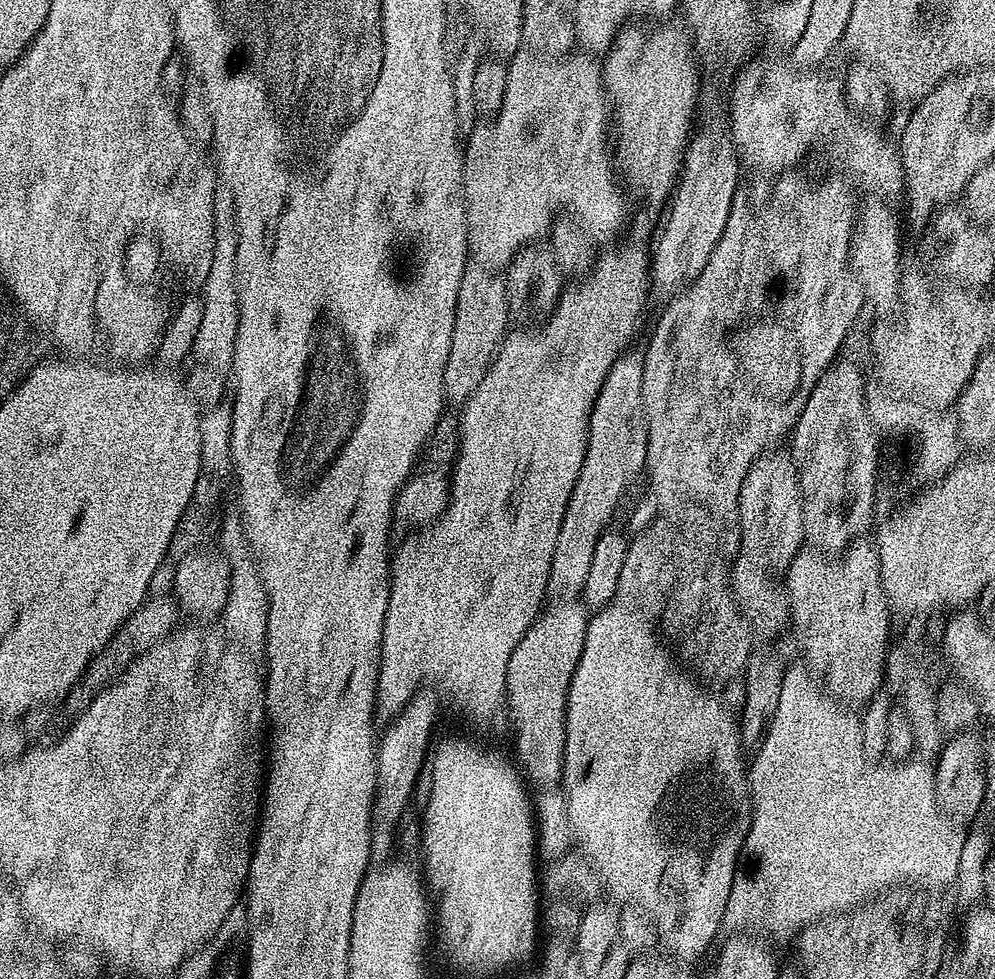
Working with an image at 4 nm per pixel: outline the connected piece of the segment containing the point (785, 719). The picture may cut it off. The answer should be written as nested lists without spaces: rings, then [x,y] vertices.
[[[797,662],[793,668],[785,667],[782,694],[778,697],[778,710],[774,710],[774,718],[770,722],[768,732],[762,737],[759,748],[755,749],[753,756],[756,757],[753,760],[751,757],[748,768],[748,791],[752,794],[752,825],[748,831],[748,839],[744,841],[742,867],[736,873],[734,886],[730,886],[730,898],[726,902],[724,928],[729,933],[743,934],[753,938],[768,938],[764,936],[792,938],[814,922],[848,912],[851,908],[857,908],[859,904],[865,904],[866,901],[897,886],[919,886],[924,890],[933,890],[932,888],[944,888],[947,884],[957,883],[958,870],[965,863],[965,829],[951,820],[938,806],[934,790],[935,767],[931,763],[921,762],[916,758],[909,759],[907,762],[896,762],[891,766],[884,762],[868,760],[862,750],[860,716],[847,710],[852,711],[841,701],[829,695],[803,663]]]

